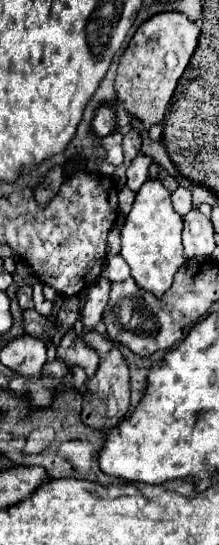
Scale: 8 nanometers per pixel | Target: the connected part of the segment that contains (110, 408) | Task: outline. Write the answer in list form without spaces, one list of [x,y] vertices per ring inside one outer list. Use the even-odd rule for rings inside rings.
[[[95,330],[87,332],[83,336],[83,342],[91,350],[95,350],[101,360],[97,374],[93,376],[93,380],[87,382],[87,392],[83,400],[83,420],[93,428],[99,428],[99,422],[101,422],[103,430],[111,430],[115,428],[115,424],[119,424],[119,420],[123,420],[123,416],[129,410],[129,368],[119,348],[109,338],[99,336]]]

